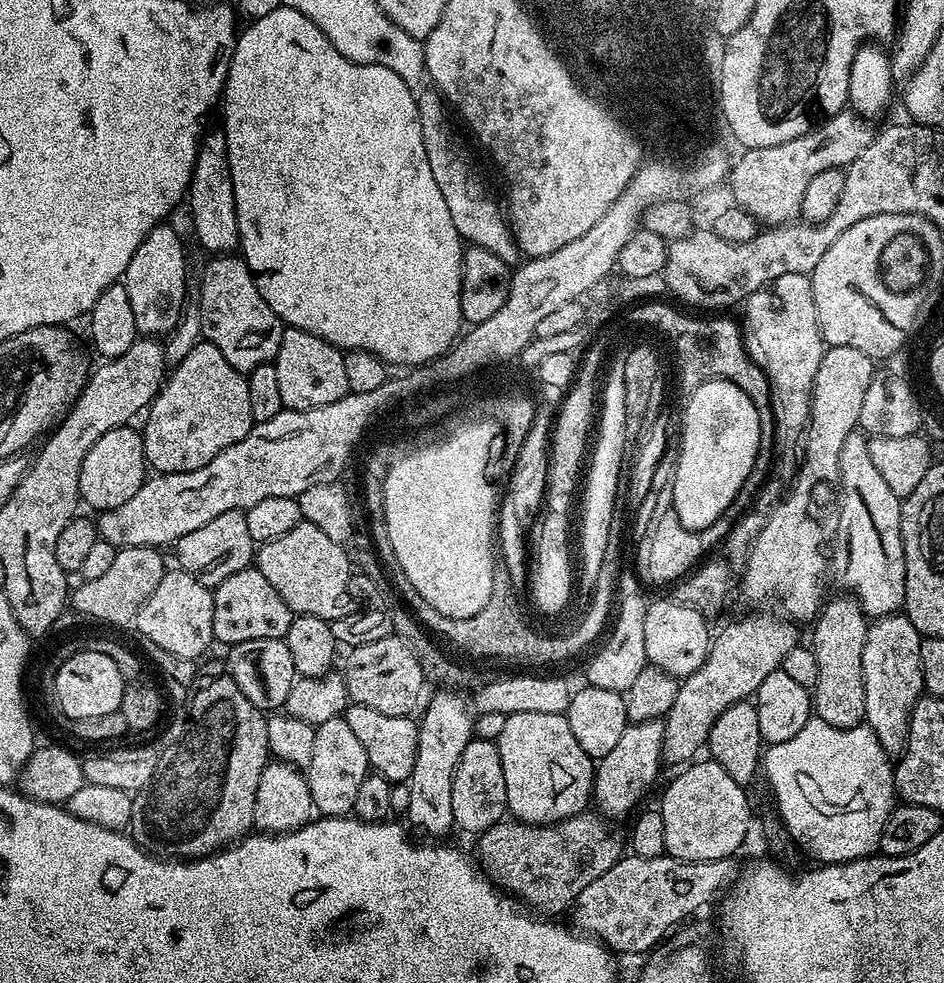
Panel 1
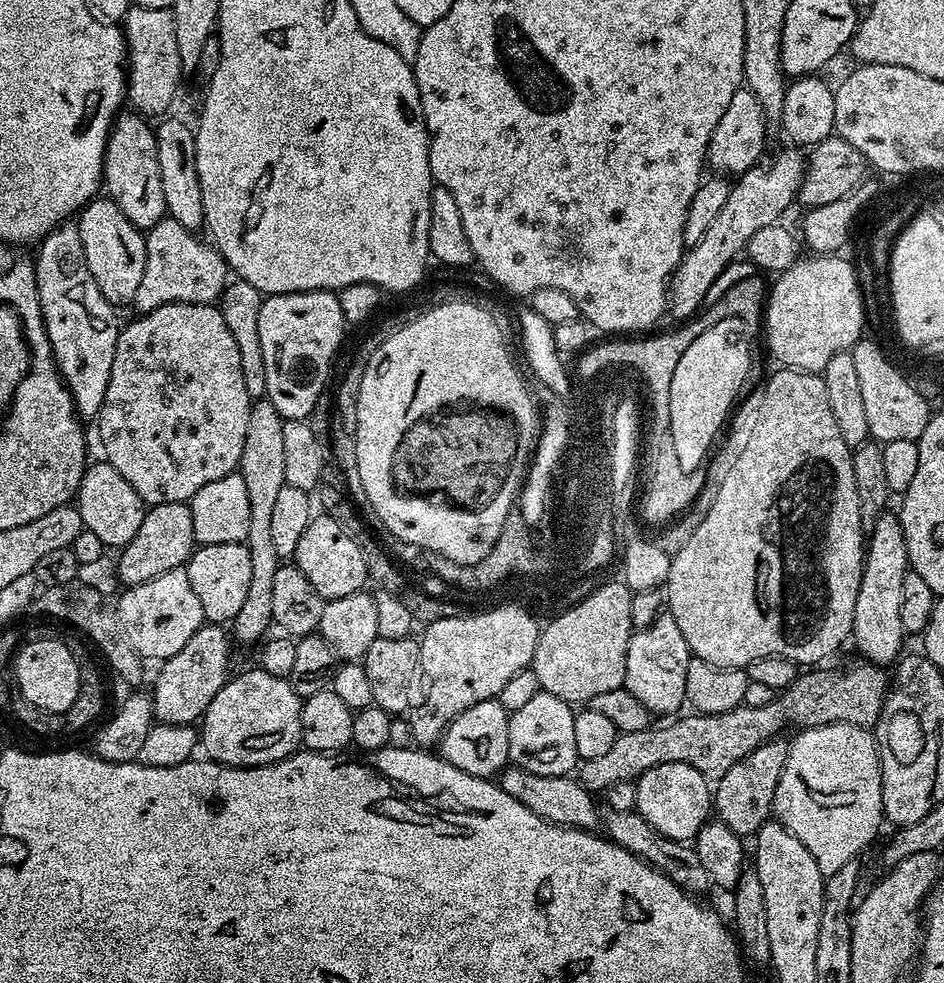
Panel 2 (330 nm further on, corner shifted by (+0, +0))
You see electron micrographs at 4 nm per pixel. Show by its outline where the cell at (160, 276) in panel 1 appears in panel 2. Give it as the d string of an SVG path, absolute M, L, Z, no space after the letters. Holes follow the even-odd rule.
M124 110L112 125L108 146L104 156L105 189L109 188L111 199L134 222L134 226L147 230L165 219L168 207L162 191L162 170L158 166L158 146L153 125L140 112Z

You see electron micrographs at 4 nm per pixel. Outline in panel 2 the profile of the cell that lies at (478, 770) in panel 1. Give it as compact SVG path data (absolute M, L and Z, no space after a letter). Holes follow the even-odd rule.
M499 699L483 700L470 706L448 724L448 729L438 741L439 755L443 756L446 762L450 762L450 766L466 774L474 774L483 780L499 777L510 764L509 715L510 713L501 706Z

